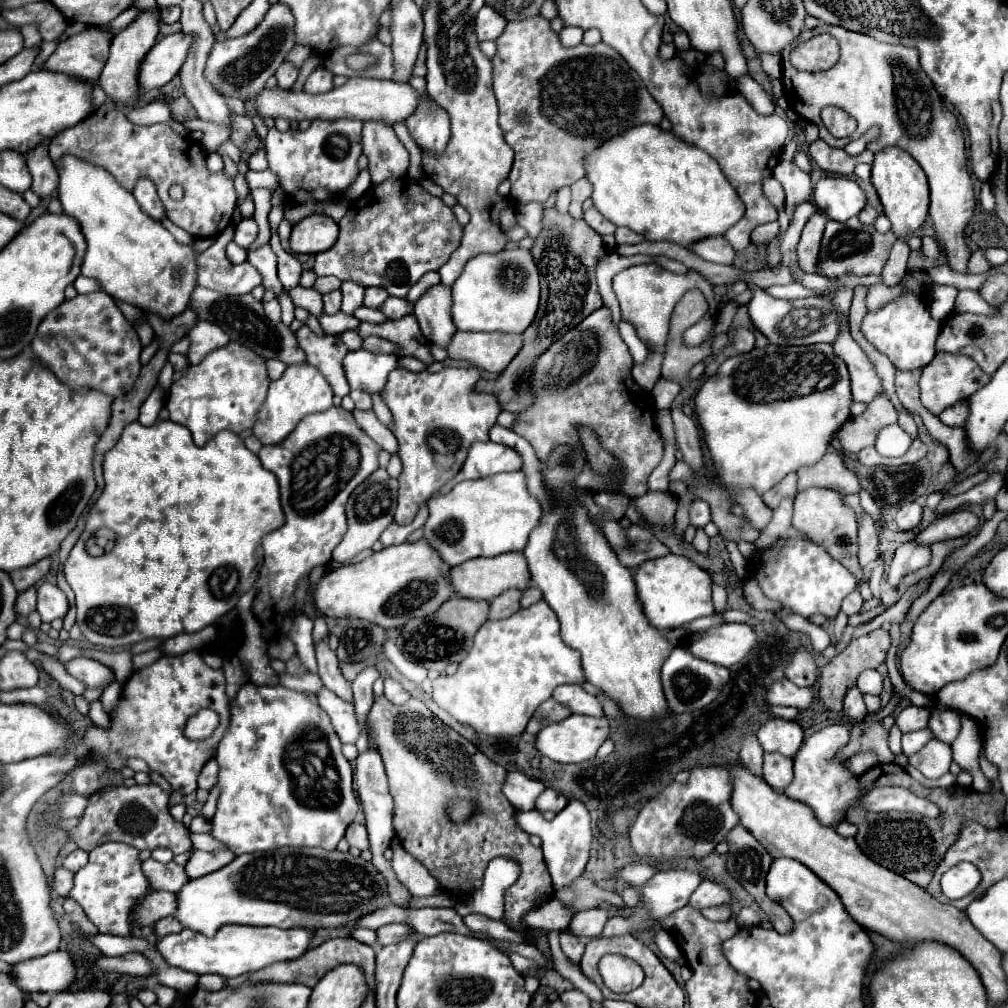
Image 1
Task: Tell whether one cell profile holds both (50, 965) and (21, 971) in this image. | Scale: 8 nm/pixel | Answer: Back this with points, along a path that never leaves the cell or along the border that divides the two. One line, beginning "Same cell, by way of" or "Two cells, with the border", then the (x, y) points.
Same cell, by way of (38, 972)

